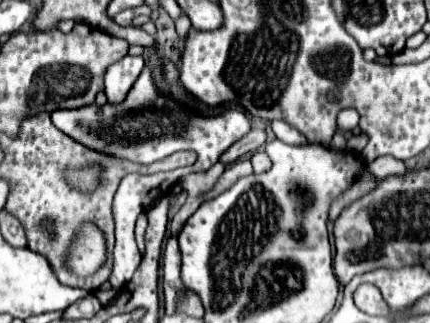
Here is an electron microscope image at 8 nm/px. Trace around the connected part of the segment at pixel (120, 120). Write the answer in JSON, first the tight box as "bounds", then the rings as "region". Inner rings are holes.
{"bounds":[50,69,250,171],"region":[[[144,69],[140,73],[138,81],[130,89],[128,99],[124,103],[120,105],[106,103],[104,107],[86,105],[80,109],[60,109],[54,111],[50,119],[62,133],[70,135],[72,139],[90,149],[104,151],[144,165],[158,161],[166,155],[172,155],[176,151],[194,151],[198,159],[194,167],[188,167],[188,171],[210,169],[232,143],[236,143],[238,139],[242,139],[242,135],[250,131],[248,117],[238,109],[208,119],[186,111],[172,99],[162,97],[152,83],[150,69]]]}

